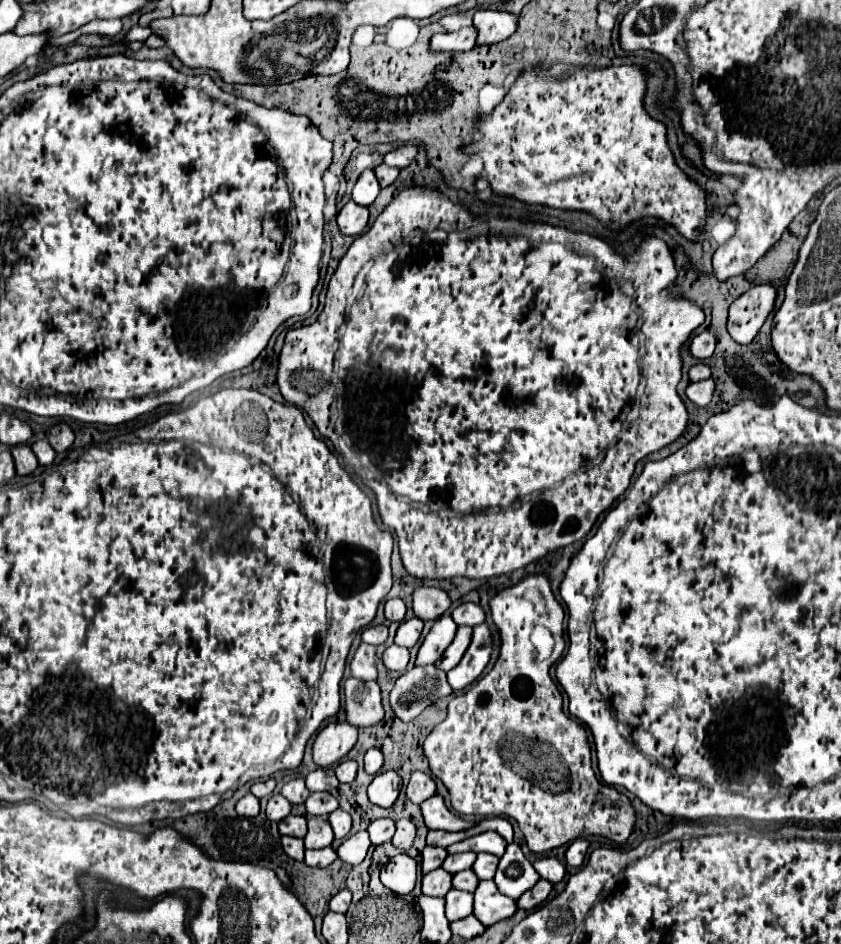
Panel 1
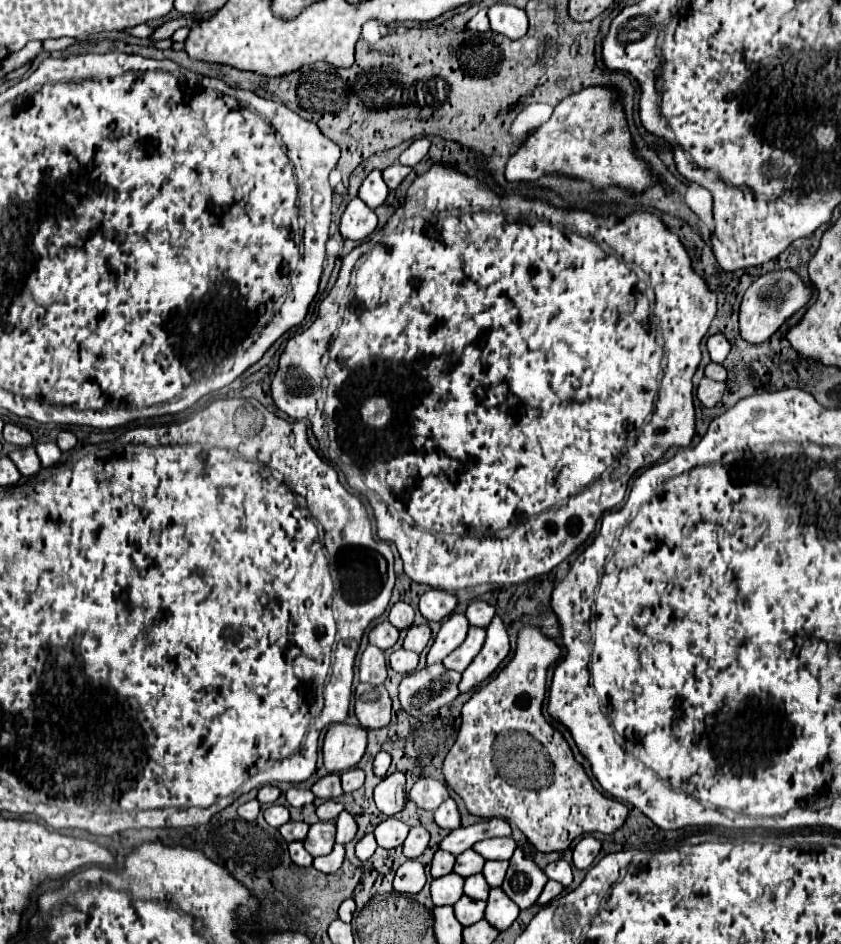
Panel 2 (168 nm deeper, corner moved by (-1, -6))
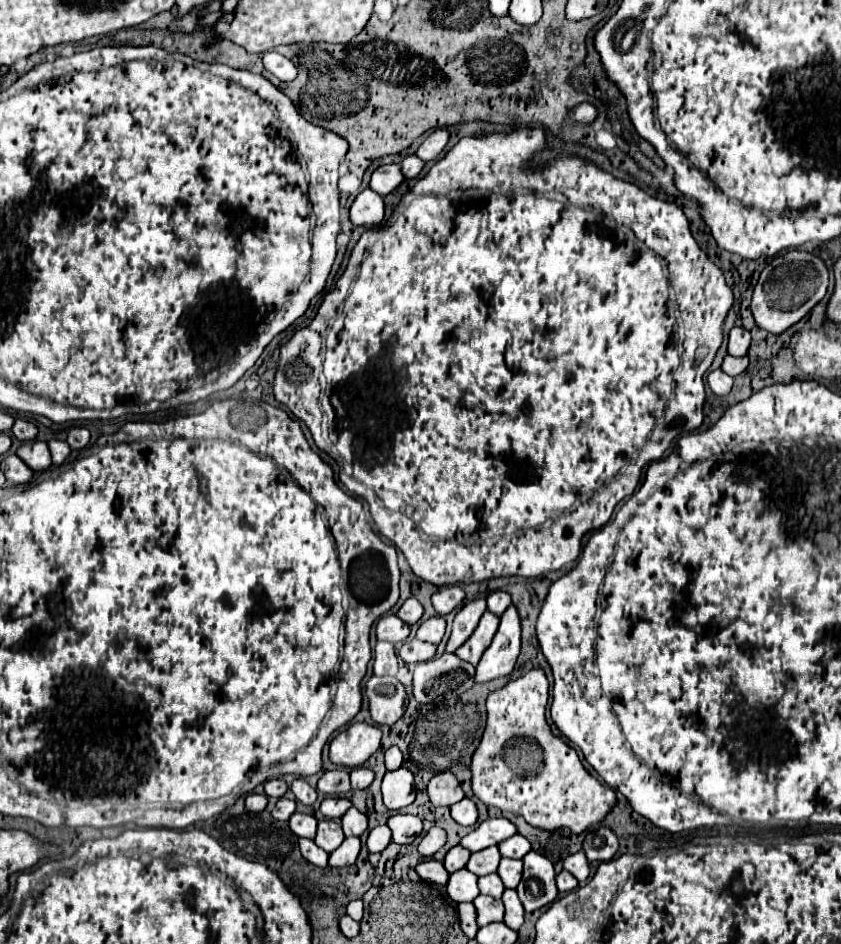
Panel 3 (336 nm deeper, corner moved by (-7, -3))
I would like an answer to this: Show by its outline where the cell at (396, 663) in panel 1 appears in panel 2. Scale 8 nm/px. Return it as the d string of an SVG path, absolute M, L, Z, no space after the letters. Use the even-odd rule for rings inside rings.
M397 649L391 653L389 657L389 663L391 663L391 669L401 673L401 675L409 675L417 669L417 663L419 663L419 655L415 651L407 651L407 649Z

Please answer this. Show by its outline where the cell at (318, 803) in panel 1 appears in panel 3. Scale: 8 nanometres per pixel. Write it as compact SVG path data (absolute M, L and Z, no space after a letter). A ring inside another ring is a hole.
M327 796L321 802L321 814L325 818L331 818L331 820L339 820L349 808L351 808L351 802L347 798L341 798L341 796Z

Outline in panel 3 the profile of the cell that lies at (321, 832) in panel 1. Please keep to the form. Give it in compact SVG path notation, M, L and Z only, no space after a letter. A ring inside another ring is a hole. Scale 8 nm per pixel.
M323 820L317 826L317 836L315 836L315 844L319 848L323 848L325 852L333 852L335 848L341 846L341 842L345 840L341 824L337 820Z

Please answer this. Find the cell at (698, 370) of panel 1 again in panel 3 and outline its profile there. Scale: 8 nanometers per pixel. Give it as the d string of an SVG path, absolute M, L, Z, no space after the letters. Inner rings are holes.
M725 356L723 358L723 364L721 364L721 370L729 376L737 376L741 374L749 364L749 358L733 358L733 356Z

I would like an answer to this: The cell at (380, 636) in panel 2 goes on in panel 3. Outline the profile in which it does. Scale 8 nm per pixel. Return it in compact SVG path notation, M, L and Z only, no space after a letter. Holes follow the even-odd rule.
M387 614L377 622L377 640L385 640L391 644L405 642L409 636L409 624L401 622L395 614Z

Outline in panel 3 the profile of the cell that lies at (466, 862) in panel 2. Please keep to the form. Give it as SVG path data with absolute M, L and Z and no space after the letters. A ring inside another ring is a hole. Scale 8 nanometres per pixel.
M489 846L487 850L473 852L467 862L467 868L469 868L469 872L473 872L477 876L485 876L485 874L491 874L497 870L499 860L501 860L501 854L499 854L497 846Z

